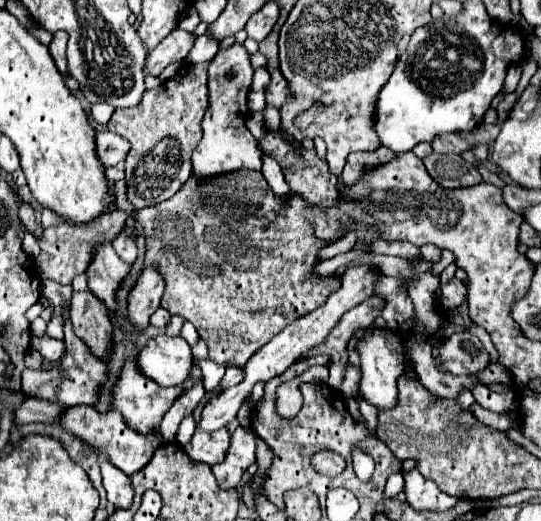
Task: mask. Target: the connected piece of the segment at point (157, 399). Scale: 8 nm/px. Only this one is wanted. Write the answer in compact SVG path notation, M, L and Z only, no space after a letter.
M132 357L124 365L122 377L116 383L116 389L114 389L114 409L124 413L126 421L130 421L130 425L134 429L138 429L140 433L148 433L148 431L160 427L160 421L162 421L164 413L172 407L172 403L176 401L178 393L182 393L182 389L187 389L196 381L203 381L203 376L198 366L193 365L190 375L183 385L178 385L178 387L160 387L160 385L154 385L154 381L150 381L148 377L142 377L142 373L138 373L138 369L134 369L134 357Z

